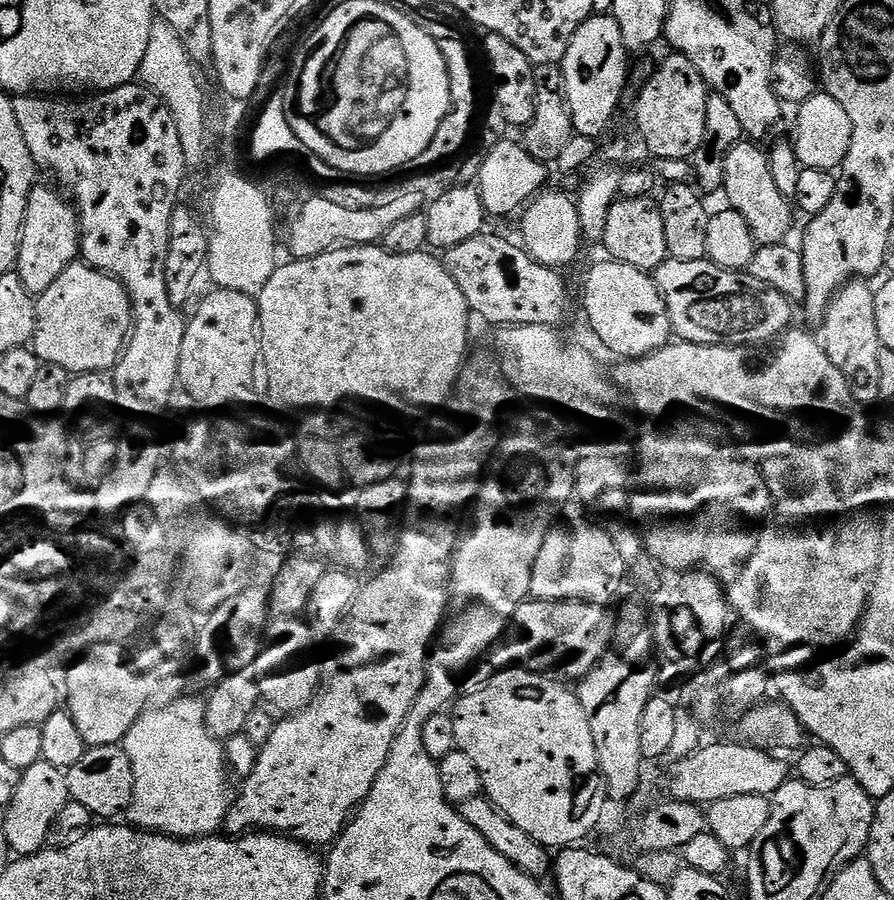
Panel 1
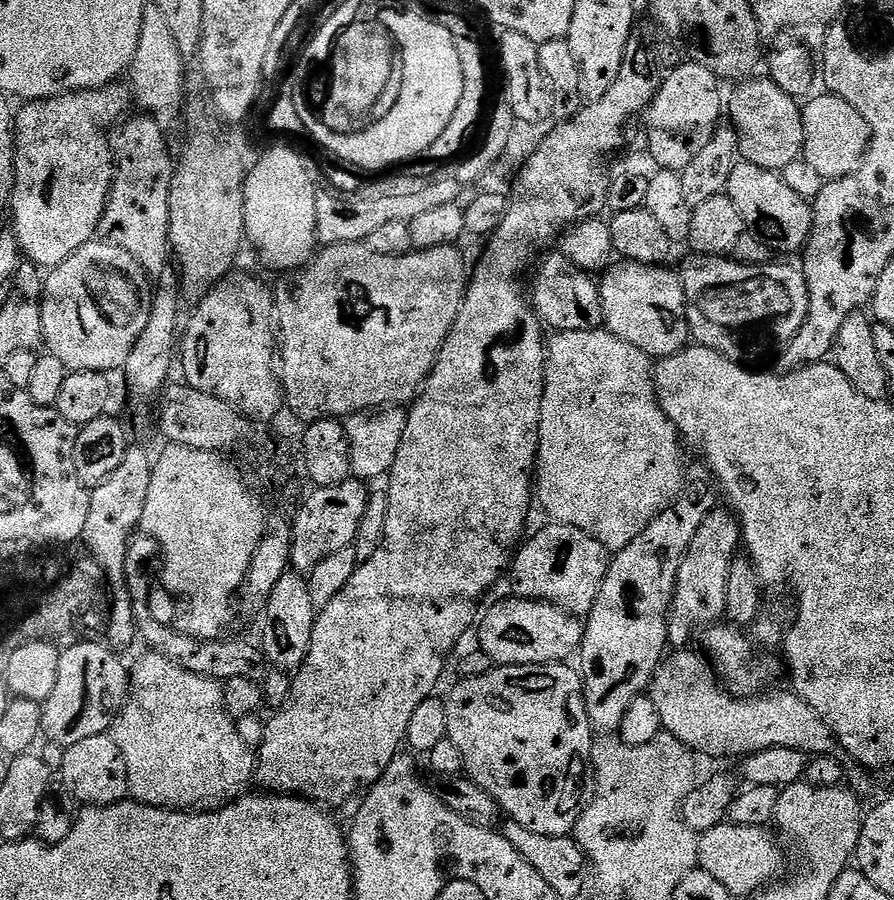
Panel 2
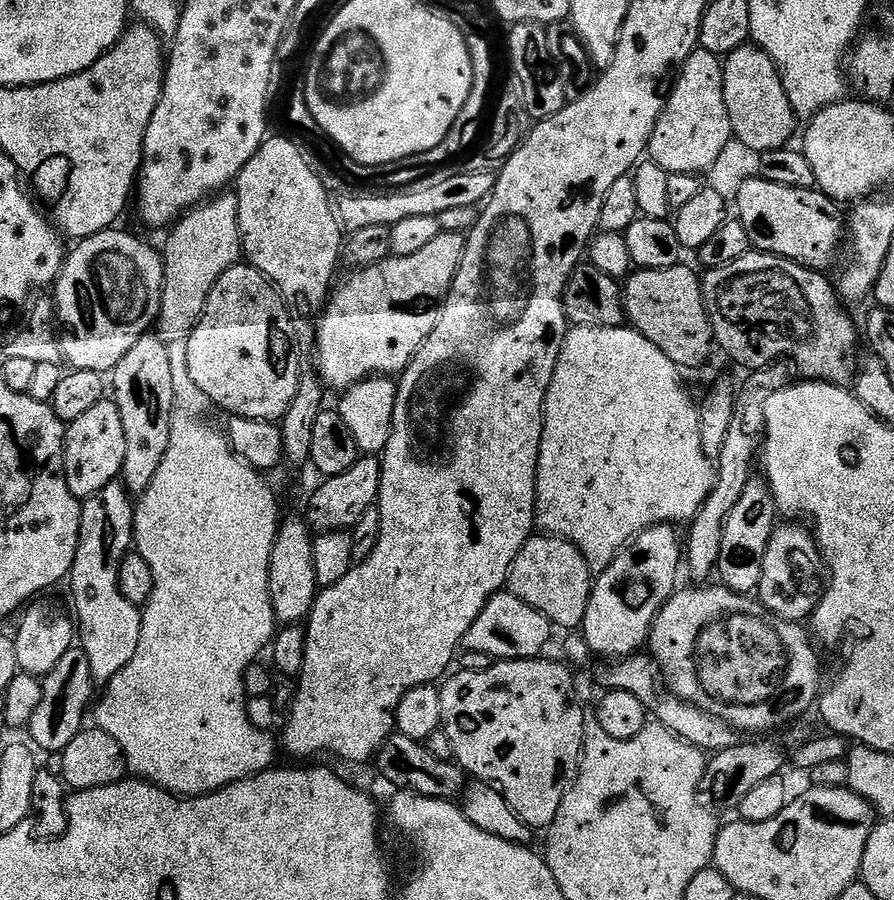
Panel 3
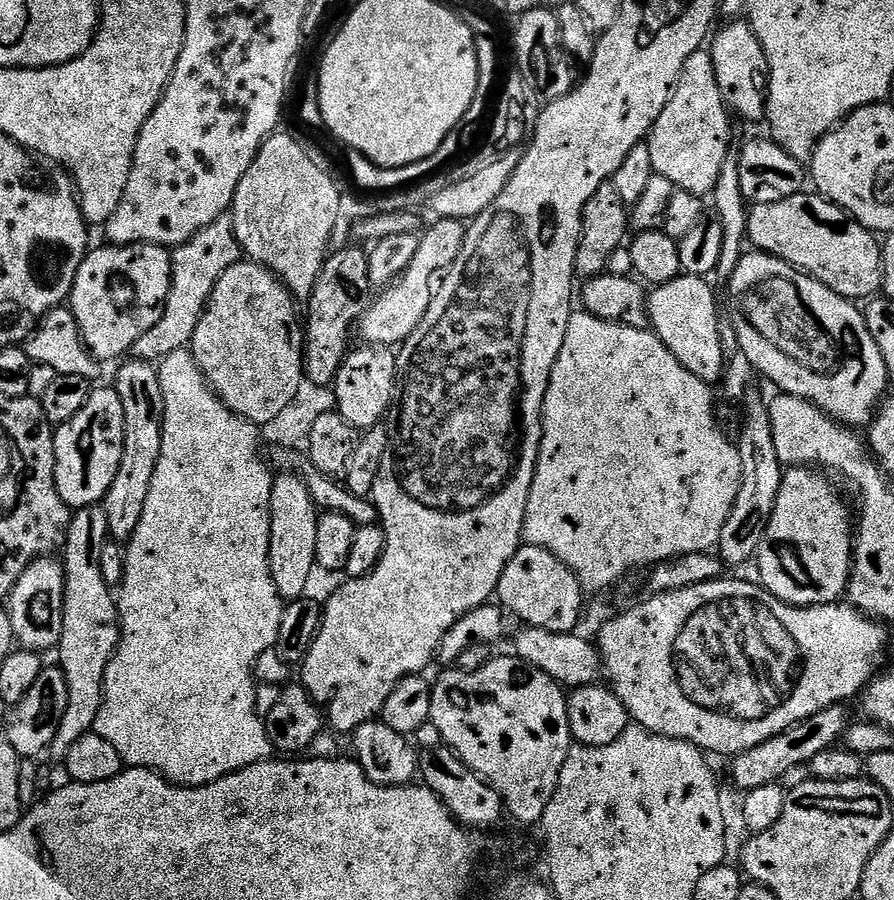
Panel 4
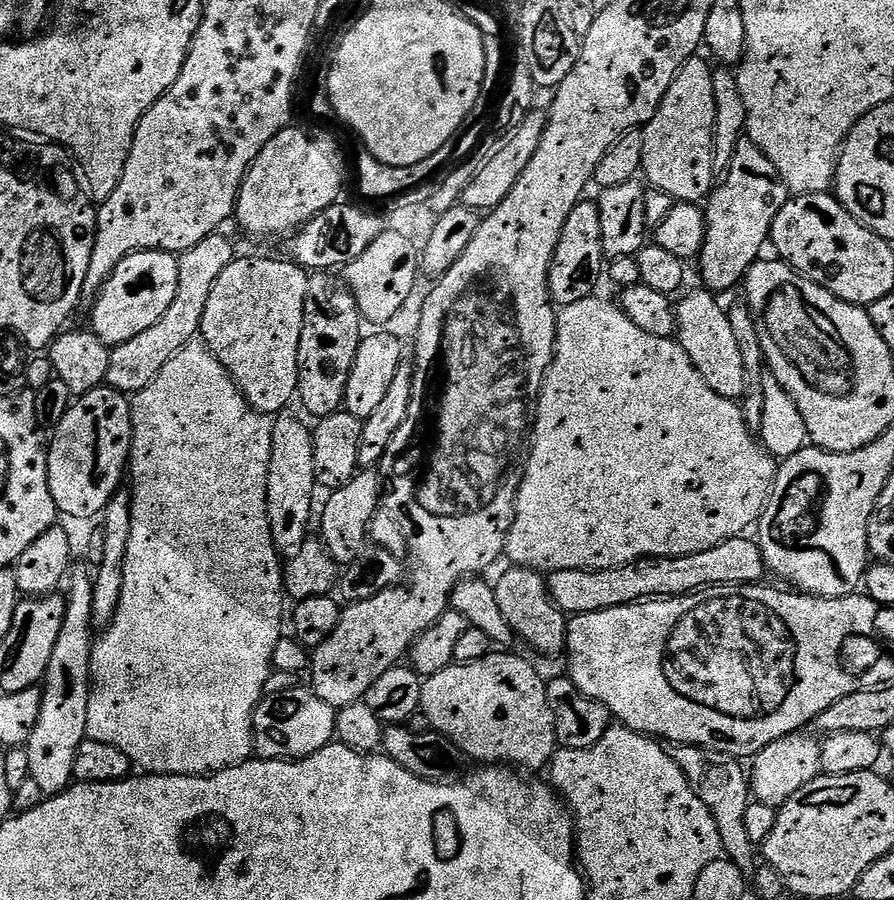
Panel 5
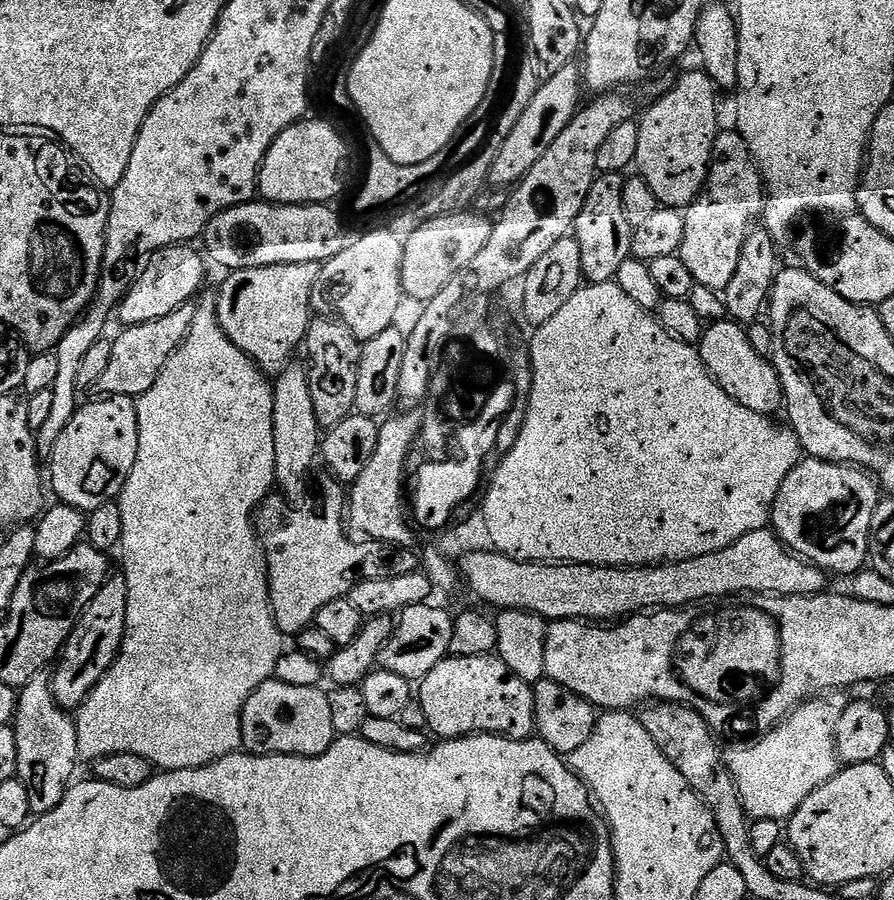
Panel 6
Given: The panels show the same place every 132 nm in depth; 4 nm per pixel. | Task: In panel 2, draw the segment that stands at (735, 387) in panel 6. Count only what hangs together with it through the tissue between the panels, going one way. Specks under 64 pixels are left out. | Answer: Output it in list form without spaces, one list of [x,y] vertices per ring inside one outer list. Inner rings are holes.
[[[620,262],[620,265],[618,264],[609,267],[599,281],[602,310],[604,311],[603,327],[607,331],[613,332],[618,338],[622,338],[622,342],[630,342],[632,348],[642,350],[647,356],[653,358],[673,356],[689,347],[690,333],[688,319],[686,318],[686,298],[679,275],[675,271],[672,273],[668,266],[634,264],[631,262]]]

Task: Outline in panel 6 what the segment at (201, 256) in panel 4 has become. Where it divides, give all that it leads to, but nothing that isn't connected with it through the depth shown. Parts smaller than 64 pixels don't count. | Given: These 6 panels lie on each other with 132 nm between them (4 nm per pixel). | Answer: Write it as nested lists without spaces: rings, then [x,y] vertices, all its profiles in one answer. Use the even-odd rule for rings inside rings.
[[[189,302],[166,314],[166,318],[154,318],[150,322],[141,324],[129,324],[123,329],[124,333],[120,337],[112,340],[112,353],[110,363],[106,365],[106,370],[102,373],[102,378],[98,385],[99,391],[104,396],[131,396],[139,398],[158,382],[158,374],[162,374],[162,366],[182,346],[182,342],[188,337],[190,326],[194,322],[196,304]]]

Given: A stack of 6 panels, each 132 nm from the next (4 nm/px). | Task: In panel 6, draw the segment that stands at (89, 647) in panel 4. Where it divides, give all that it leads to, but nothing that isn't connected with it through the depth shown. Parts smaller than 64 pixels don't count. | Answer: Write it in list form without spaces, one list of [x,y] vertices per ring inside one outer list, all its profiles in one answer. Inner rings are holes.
[[[47,671],[35,674],[19,689],[16,715],[11,723],[18,740],[18,770],[16,775],[24,784],[30,798],[32,812],[43,814],[54,810],[62,802],[73,783],[72,775],[78,765],[78,736],[76,721],[58,706],[52,693],[52,682]]]

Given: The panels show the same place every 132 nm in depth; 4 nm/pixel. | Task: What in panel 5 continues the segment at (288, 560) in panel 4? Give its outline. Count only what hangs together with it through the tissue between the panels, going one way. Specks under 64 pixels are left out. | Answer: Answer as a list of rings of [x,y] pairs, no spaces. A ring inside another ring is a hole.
[[[280,414],[272,426],[272,453],[268,471],[268,517],[272,541],[281,557],[290,558],[299,552],[304,541],[309,539],[308,523],[313,523],[312,499],[318,493],[314,478],[313,429],[307,428],[296,416]]]

